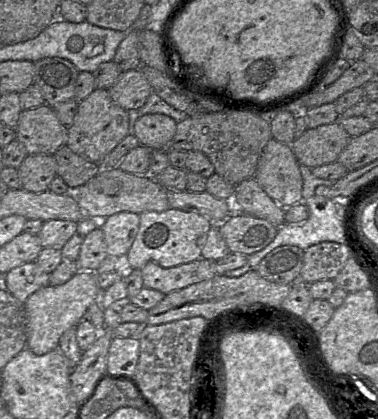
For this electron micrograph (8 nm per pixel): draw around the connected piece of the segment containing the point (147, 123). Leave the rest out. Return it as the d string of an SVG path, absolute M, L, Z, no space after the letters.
M145 114L133 124L133 134L140 145L154 150L166 150L166 145L176 134L177 122L164 114Z

